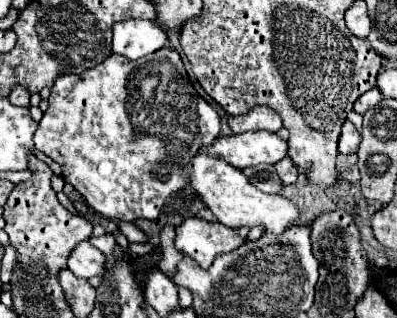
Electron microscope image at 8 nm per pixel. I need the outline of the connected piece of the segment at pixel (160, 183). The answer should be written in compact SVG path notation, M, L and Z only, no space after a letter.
M163 47L151 55L145 55L137 61L129 61L127 57L121 57L121 55L111 55L107 57L101 65L81 73L81 75L65 75L65 77L57 77L55 85L51 87L51 95L49 95L49 109L45 111L43 119L39 121L39 127L33 135L33 143L37 147L37 151L43 151L45 155L49 155L55 163L61 165L61 177L73 185L73 189L77 193L83 195L83 199L87 201L87 205L101 213L103 217L107 219L117 219L117 221L137 221L137 219L157 219L159 217L159 211L165 203L165 199L173 193L173 191L179 191L181 187L187 185L187 177L185 173L181 171L181 165L185 161L189 161L189 157L193 157L193 153L197 153L201 147L209 147L219 135L219 113L207 103L203 101L197 91L193 89L189 77L187 77L187 71L183 67L183 61L179 57L179 53L175 49L169 49L169 47Z

